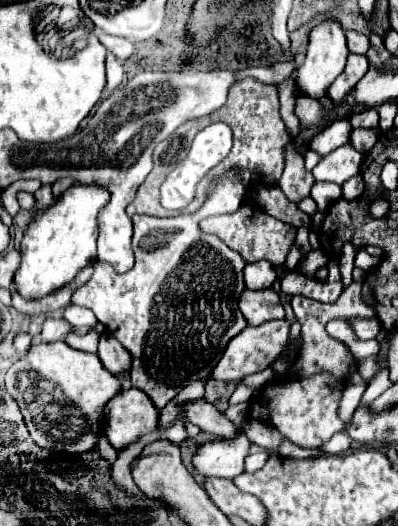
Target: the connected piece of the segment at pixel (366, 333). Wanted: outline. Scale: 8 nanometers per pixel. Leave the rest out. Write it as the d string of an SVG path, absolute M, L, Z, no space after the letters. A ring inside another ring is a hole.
M354 318L350 320L350 326L354 330L354 334L360 338L360 340L370 340L370 338L376 338L378 330L380 330L380 322L378 318Z

